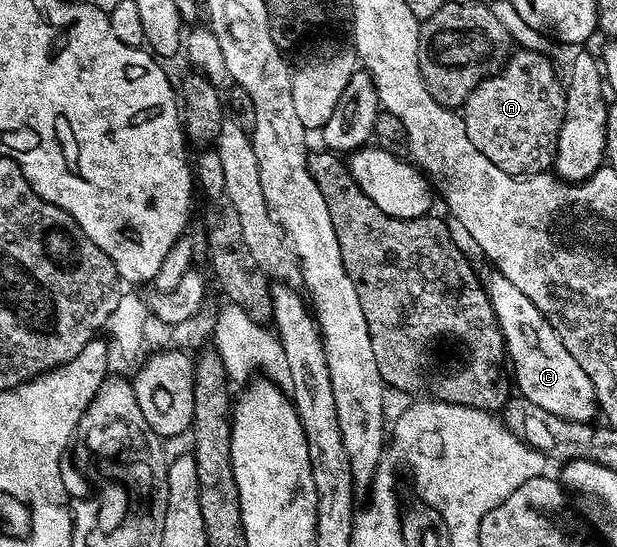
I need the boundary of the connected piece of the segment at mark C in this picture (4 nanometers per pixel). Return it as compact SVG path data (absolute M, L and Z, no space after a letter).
M491 269L489 273L486 293L498 318L498 327L502 329L517 393L565 422L594 422L599 413L598 399L584 368L576 364L572 352L564 348L560 336L556 336L552 324L548 324L545 314L538 311L536 304L532 304L532 300L528 300L528 296L524 296L524 292L520 292L520 288L516 288L516 284L499 270Z

